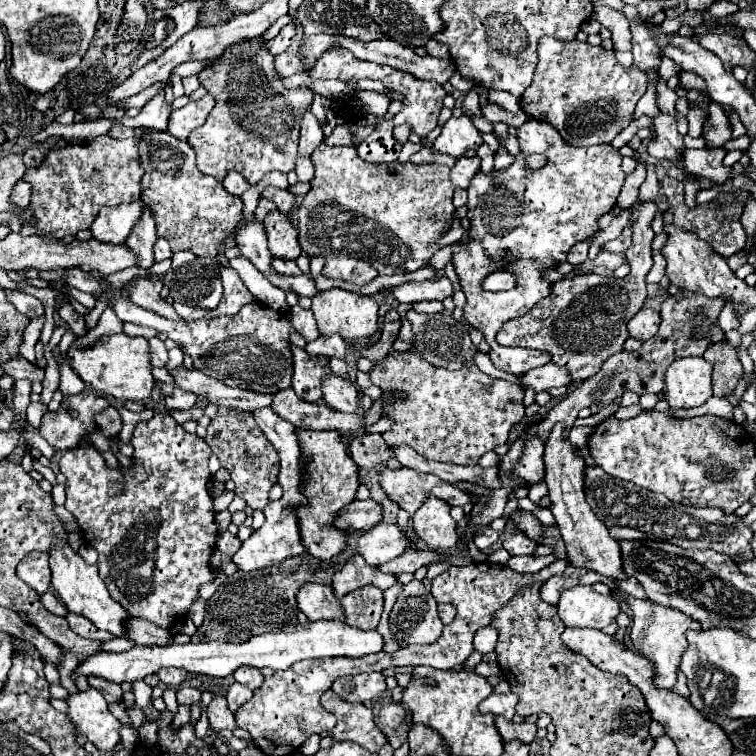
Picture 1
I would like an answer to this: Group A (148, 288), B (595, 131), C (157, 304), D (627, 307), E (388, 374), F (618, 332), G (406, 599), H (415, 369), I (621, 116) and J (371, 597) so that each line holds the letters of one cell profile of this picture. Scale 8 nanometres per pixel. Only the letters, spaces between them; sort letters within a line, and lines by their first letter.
A C
B I
D F
E H
G
J

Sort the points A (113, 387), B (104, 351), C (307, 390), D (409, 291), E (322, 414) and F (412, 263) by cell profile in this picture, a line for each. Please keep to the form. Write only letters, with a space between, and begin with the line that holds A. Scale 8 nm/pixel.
A B
C
D
E
F

